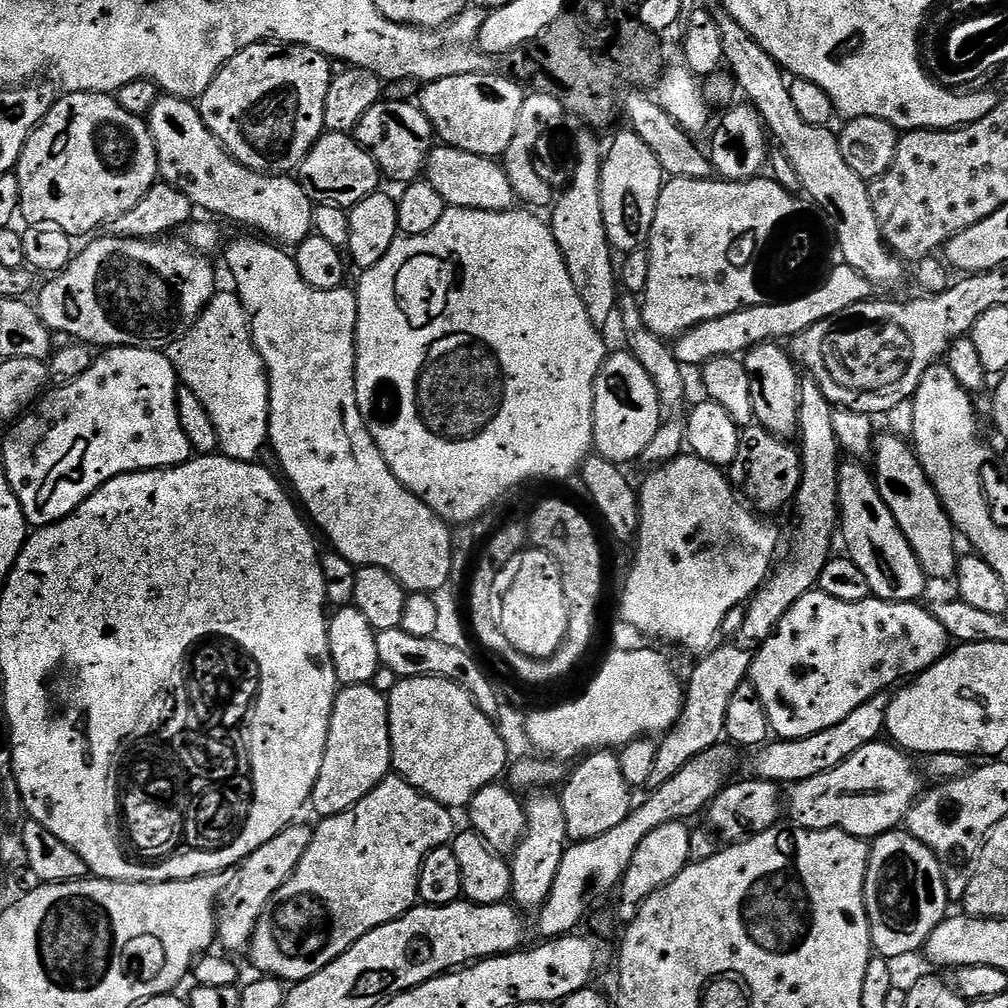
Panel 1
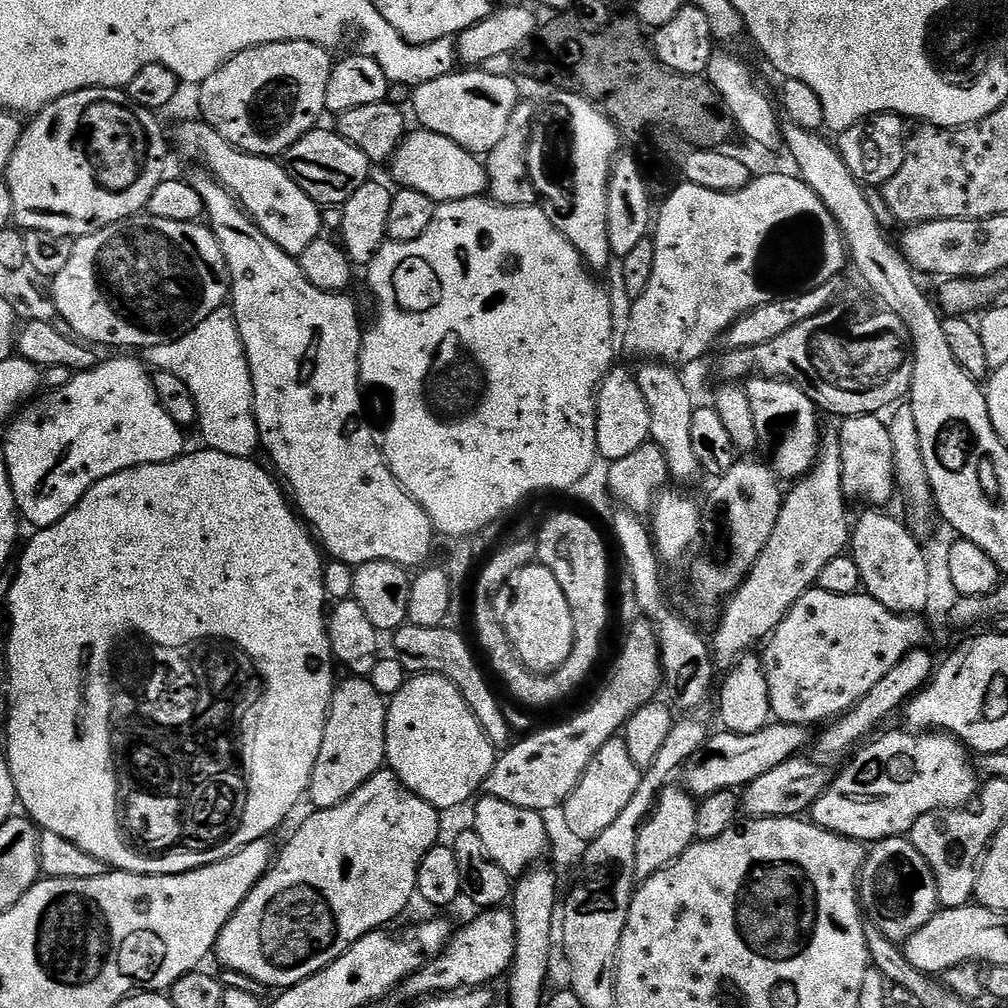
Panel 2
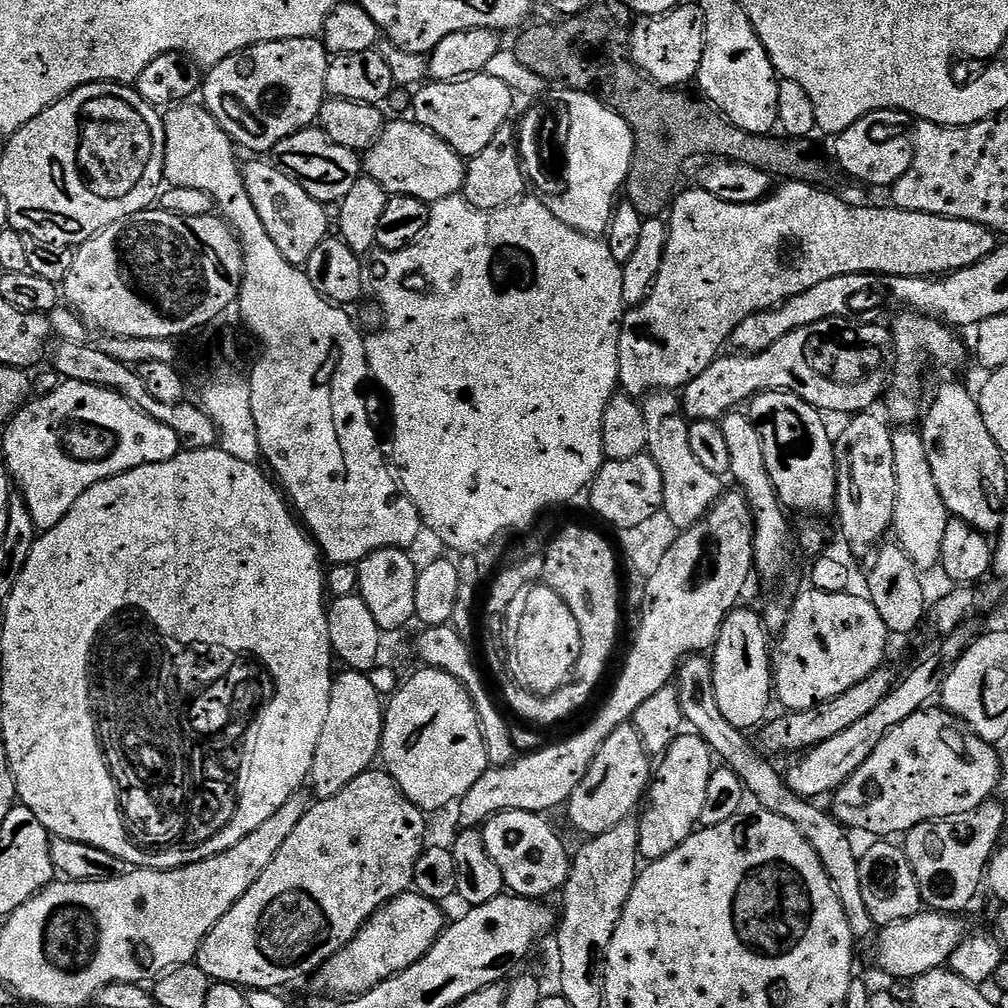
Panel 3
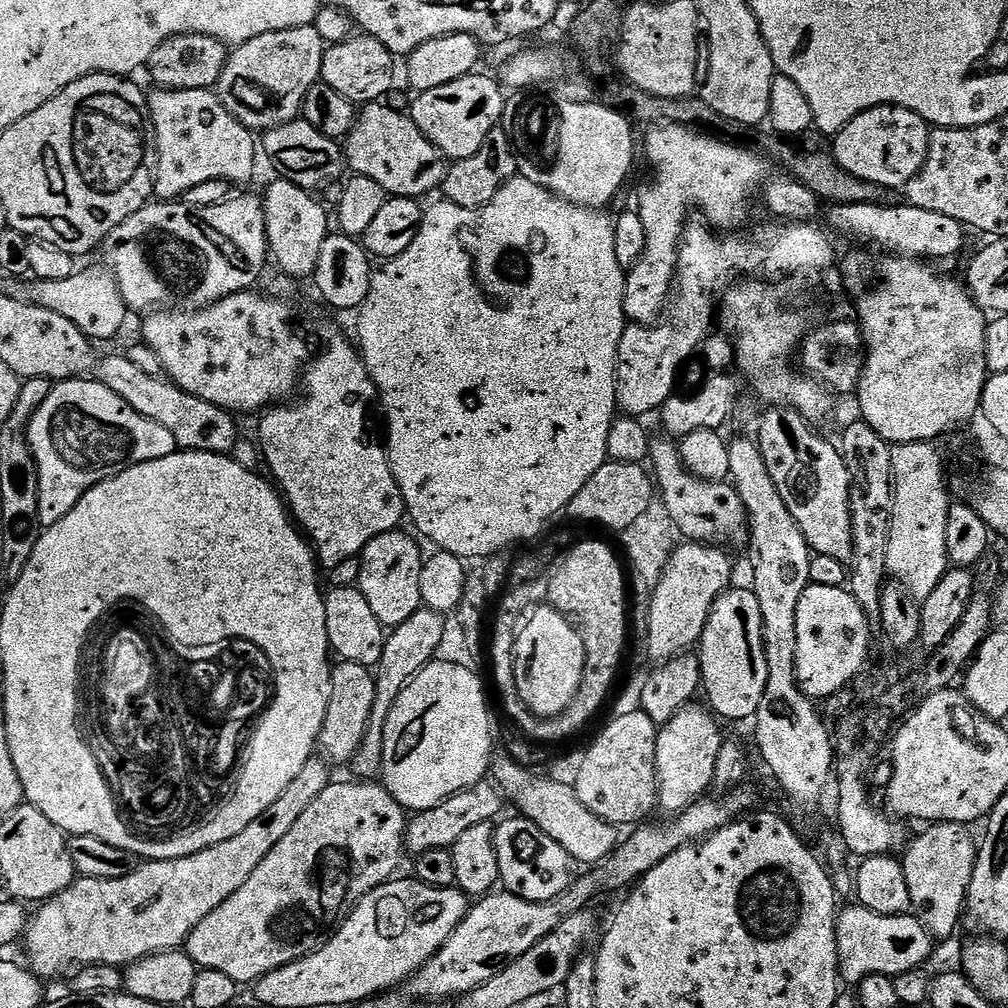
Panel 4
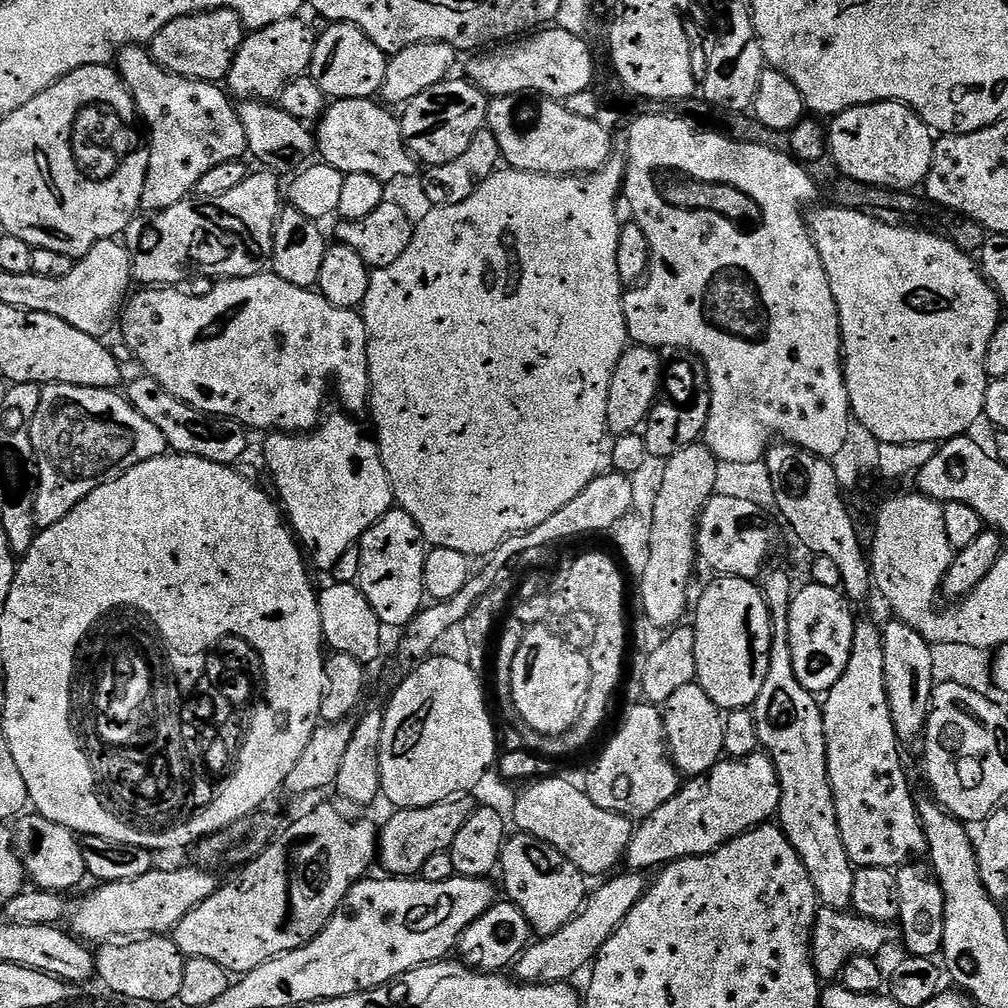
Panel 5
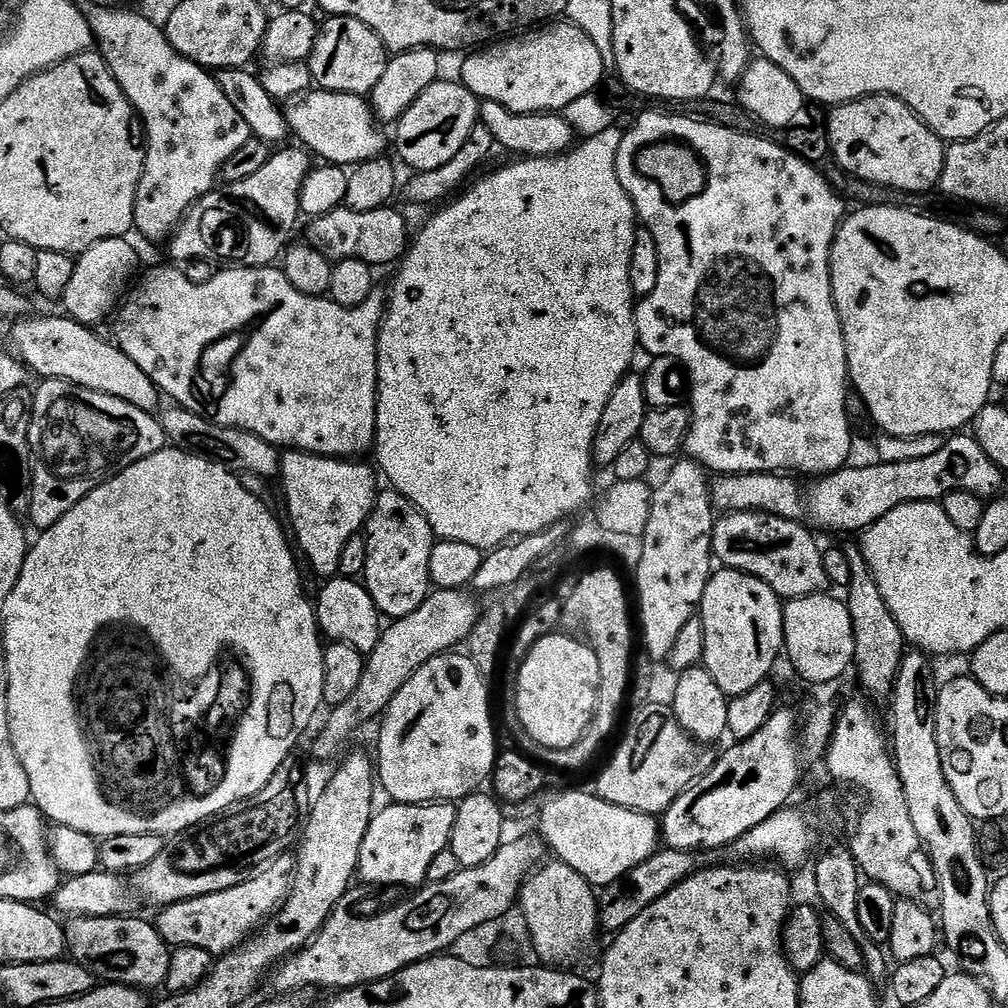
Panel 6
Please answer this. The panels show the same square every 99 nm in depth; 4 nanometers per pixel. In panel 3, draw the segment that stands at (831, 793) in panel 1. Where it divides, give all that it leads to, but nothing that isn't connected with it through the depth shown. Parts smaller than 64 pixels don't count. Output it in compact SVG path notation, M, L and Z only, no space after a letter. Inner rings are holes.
M929 706L910 714L906 722L894 726L878 742L874 754L866 758L858 770L842 787L836 789L834 815L845 828L873 832L876 838L892 838L895 832L906 834L914 826L927 820L947 820L949 816L965 816L993 799L992 791L1000 784L1000 756L989 741L975 734L969 734L958 723L957 717L940 706Z

